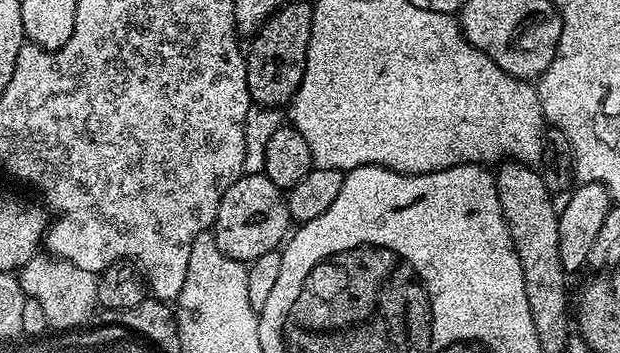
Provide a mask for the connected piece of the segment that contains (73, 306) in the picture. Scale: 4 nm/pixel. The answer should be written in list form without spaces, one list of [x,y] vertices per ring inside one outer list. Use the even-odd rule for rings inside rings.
[[[38,254],[29,259],[17,274],[24,294],[37,300],[45,311],[48,325],[52,329],[67,330],[84,323],[98,309],[98,275],[88,270],[77,268],[68,261],[47,254]]]

